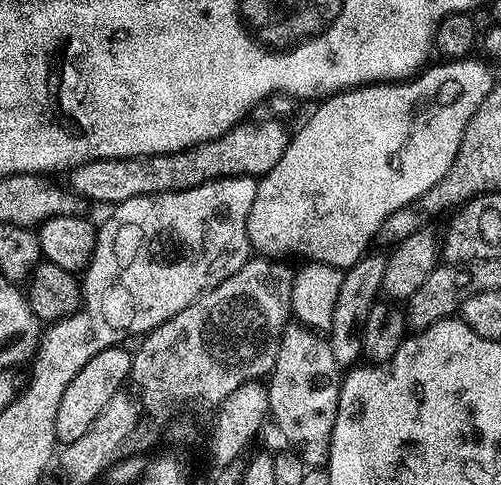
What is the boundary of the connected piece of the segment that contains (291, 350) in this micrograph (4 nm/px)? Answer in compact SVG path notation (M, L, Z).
M303 325L285 327L280 337L276 364L266 383L272 421L278 425L285 439L292 443L295 454L310 469L327 464L342 382L342 369L334 361L331 344L319 337L315 330Z

